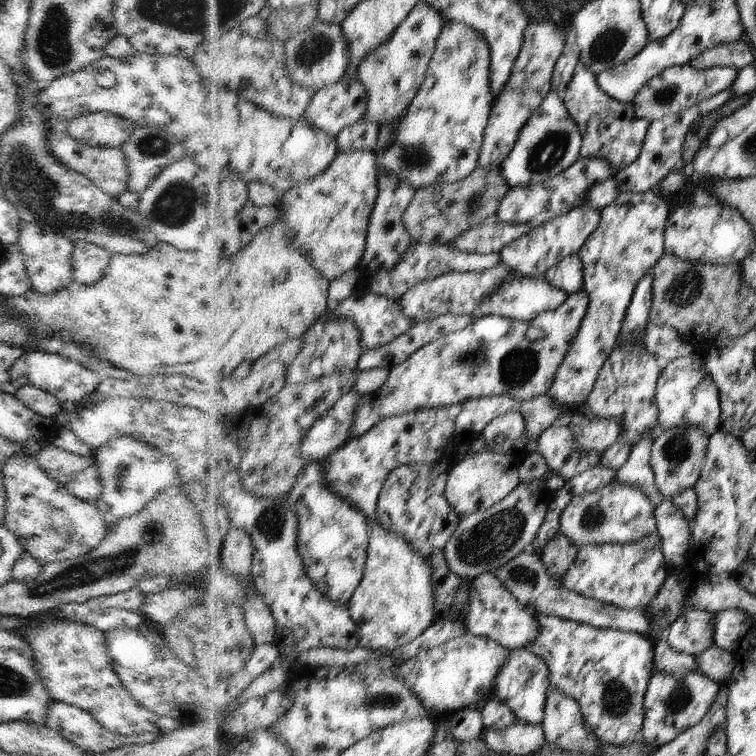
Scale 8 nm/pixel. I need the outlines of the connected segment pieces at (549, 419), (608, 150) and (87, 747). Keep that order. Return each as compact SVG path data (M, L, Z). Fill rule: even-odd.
M548 394L530 398L518 405L517 408L526 419L527 434L529 444L532 447L536 438L548 428L557 422L559 414L567 411L566 408L560 408Z
M584 66L575 70L570 84L560 88L558 93L583 135L579 158L602 158L614 172L628 168L638 158L650 122L635 115L633 103L610 98L598 86L597 75Z
M54 701L54 704L50 704L48 716L46 716L46 726L64 736L64 738L68 739L68 742L72 742L72 744L76 744L78 748L82 748L84 752L88 752L88 754L92 754L92 752L94 752L94 754L104 754L104 752L108 752L108 750L116 750L116 748L124 748L124 746L128 745L144 745L152 743L161 737L160 734L157 735L149 732L128 736L110 732L110 730L102 726L90 712L60 701Z

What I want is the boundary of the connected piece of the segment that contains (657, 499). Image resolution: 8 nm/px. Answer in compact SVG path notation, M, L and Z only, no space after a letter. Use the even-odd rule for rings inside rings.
M648 432L644 434L644 438L638 440L638 444L632 447L626 464L617 470L615 481L620 484L629 484L643 491L651 499L652 506L658 508L665 498L658 490L651 467L651 448L655 437L655 433Z

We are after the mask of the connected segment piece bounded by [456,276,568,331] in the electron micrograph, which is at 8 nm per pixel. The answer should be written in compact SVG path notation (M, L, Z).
M514 276L508 281L504 280L504 282L496 288L496 292L492 292L490 296L484 299L478 308L474 310L473 317L468 315L456 317L456 331L470 326L474 319L487 317L488 315L530 322L534 317L538 317L540 313L556 310L558 306L562 305L563 302L567 300L567 297L566 292L553 287L546 278Z

